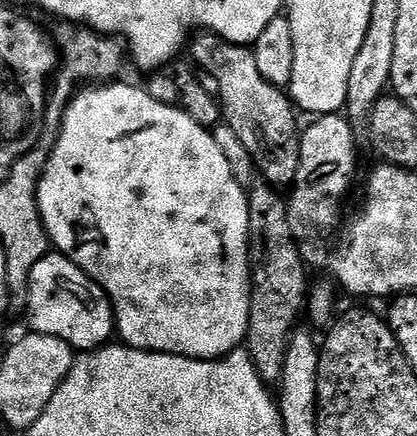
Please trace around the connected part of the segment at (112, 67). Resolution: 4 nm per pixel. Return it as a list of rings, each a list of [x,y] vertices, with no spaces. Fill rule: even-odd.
[[[61,23],[58,26],[57,33],[55,32],[55,44],[59,50],[60,69],[56,74],[45,114],[45,125],[48,128],[51,127],[50,130],[53,131],[61,128],[61,118],[65,116],[65,108],[73,100],[75,91],[82,87],[96,86],[98,83],[112,82],[114,79],[120,78],[117,76],[120,75],[125,61],[127,65],[126,50],[114,38],[97,33],[94,29],[84,25]]]

